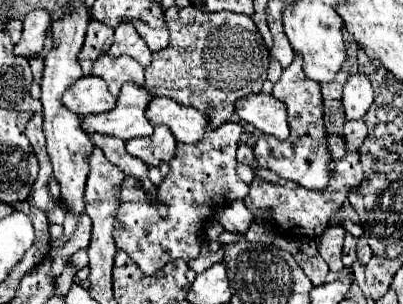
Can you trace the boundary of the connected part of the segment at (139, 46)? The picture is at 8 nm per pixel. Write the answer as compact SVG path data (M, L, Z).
M124 23L120 27L116 27L116 35L114 35L114 43L108 49L110 57L120 57L120 55L128 55L132 59L136 59L142 67L148 67L152 61L152 53L148 49L148 45L142 41L142 37L136 33L132 23Z

